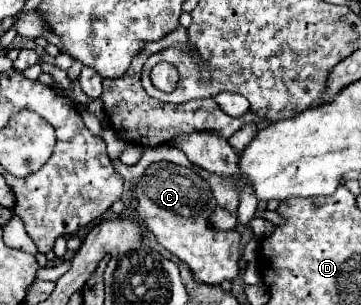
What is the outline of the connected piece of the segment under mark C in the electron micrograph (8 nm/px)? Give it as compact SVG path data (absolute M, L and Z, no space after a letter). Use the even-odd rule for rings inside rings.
M154 163L142 175L138 189L138 217L152 231L162 247L186 263L192 277L204 285L234 281L240 273L240 239L238 231L220 231L210 225L216 199L206 179L188 167L174 163Z

